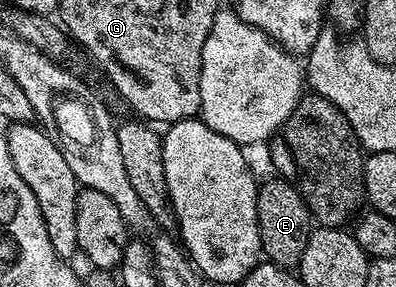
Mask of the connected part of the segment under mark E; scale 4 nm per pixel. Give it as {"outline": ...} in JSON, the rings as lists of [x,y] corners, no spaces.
{"outline":[[[273,176],[256,190],[256,210],[258,211],[258,231],[260,232],[260,248],[263,256],[271,264],[281,265],[292,271],[299,266],[302,251],[306,251],[306,243],[314,228],[314,218],[304,202],[299,188],[283,177]]]}

